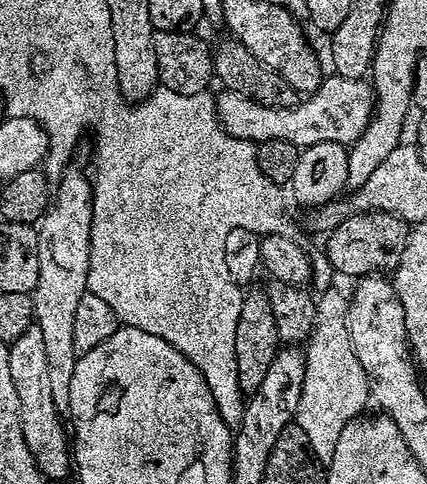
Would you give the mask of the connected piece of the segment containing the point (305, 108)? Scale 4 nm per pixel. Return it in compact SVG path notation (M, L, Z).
M336 73L324 77L314 94L286 106L266 106L234 88L221 91L215 98L219 123L234 138L256 144L269 140L289 140L289 144L300 148L322 142L336 142L350 147L371 123L374 109L375 92L366 77L343 78Z

